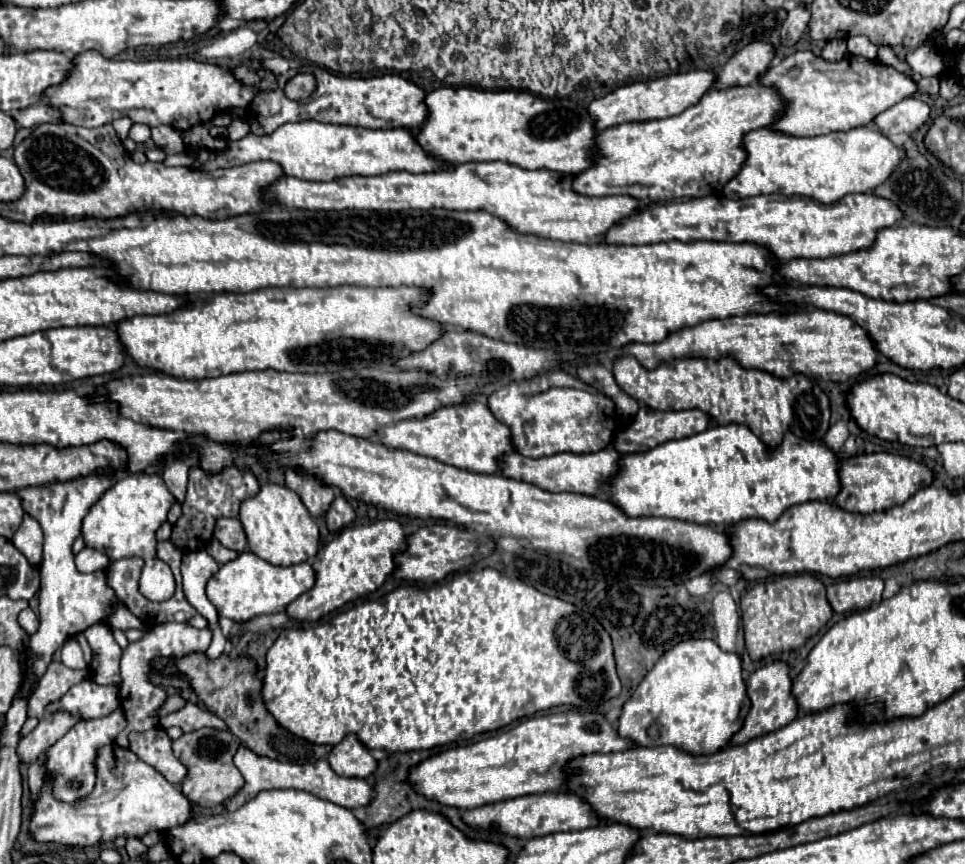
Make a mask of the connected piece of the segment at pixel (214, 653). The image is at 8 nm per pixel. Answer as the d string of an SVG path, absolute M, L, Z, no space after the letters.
M197 550L197 552L187 552L183 554L183 562L181 562L181 576L183 576L183 592L185 598L189 600L189 604L209 620L209 628L213 632L213 642L207 648L207 656L209 658L217 658L223 650L227 640L223 638L221 630L219 630L219 616L215 606L209 602L209 598L205 596L205 584L207 580L219 570L219 564L205 552L205 550Z

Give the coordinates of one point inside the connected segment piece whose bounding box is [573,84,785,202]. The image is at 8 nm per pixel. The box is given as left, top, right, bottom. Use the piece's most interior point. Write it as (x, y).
(693, 154)

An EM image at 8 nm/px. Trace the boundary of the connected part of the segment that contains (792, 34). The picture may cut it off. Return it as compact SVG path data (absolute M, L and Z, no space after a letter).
M797 4L789 14L787 20L781 26L781 46L793 46L799 42L799 38L803 36L807 24L809 24L811 12L807 6Z

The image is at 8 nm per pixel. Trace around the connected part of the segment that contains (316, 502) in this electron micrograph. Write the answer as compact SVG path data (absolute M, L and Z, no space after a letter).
M293 468L285 470L285 486L301 498L301 502L305 504L309 514L315 518L325 516L325 512L329 510L329 506L335 498L333 490L327 486L321 486L313 474L297 472Z

